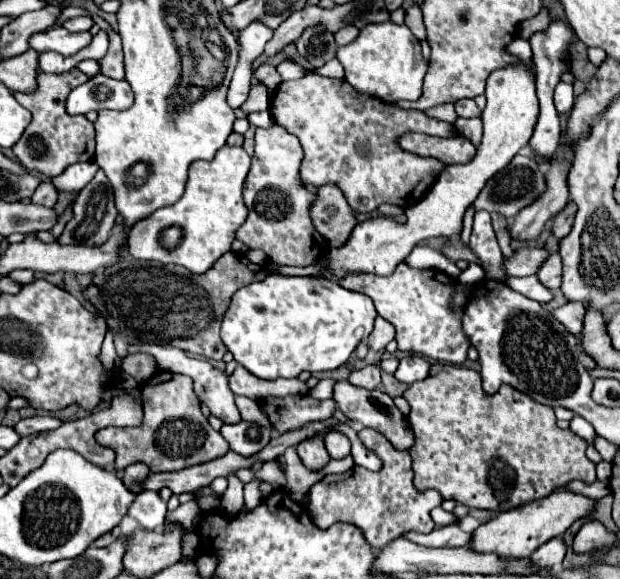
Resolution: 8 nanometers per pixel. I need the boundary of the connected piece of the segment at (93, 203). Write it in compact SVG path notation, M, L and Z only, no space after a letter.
M99 169L95 177L79 191L75 199L75 207L73 207L73 219L65 225L65 231L59 237L59 243L61 245L89 245L89 247L103 245L111 235L115 219L117 219L117 209L113 203L113 191L109 187L105 173Z

